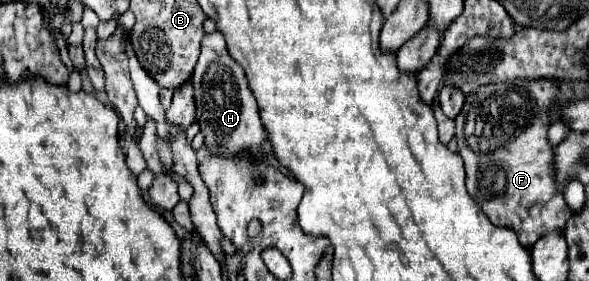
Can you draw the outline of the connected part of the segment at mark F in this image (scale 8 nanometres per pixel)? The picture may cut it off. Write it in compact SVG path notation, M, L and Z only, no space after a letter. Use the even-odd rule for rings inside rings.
M539 79L539 81L505 81L505 83L493 83L493 85L485 85L485 89L477 89L477 93L471 93L469 97L465 97L465 105L461 109L461 113L455 119L455 139L457 139L457 153L463 157L465 161L465 171L467 171L467 191L469 195L481 205L483 213L487 215L487 219L497 225L497 227L507 227L513 229L521 241L523 247L531 247L535 245L537 239L541 239L547 233L553 231L563 231L567 219L571 217L571 213L565 209L565 199L561 193L555 191L553 185L553 147L547 141L547 127L549 127L549 111L551 107L555 107L557 103L557 85L553 79Z

